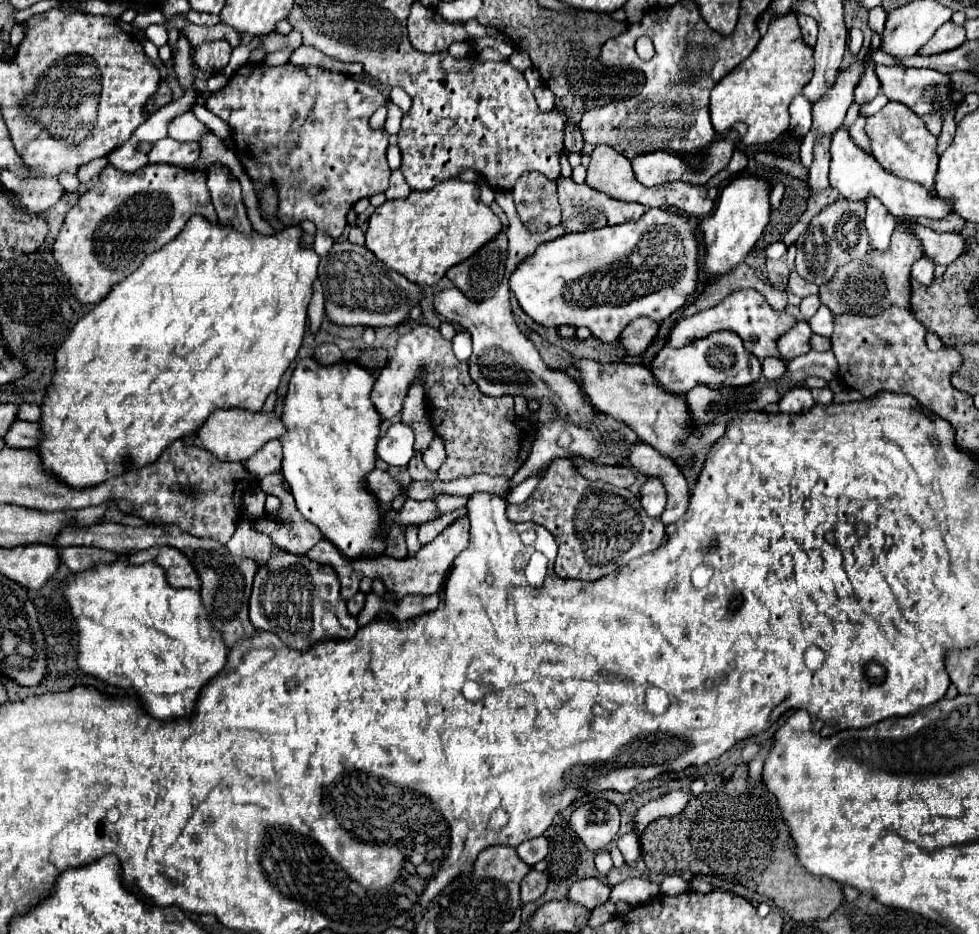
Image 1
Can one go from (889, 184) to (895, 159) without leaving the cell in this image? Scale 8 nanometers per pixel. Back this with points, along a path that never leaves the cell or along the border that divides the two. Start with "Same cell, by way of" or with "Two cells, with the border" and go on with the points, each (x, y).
Two cells, with the border (871, 153), (885, 171), (901, 179), (920, 183), (927, 186), (927, 189), (935, 188)

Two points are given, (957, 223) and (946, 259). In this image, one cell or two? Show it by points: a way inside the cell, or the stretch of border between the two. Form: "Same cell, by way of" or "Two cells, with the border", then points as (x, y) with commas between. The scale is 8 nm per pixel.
Two cells, with the border (914, 221), (915, 223), (924, 225), (925, 227), (928, 227), (929, 229), (936, 231), (942, 231), (945, 233), (961, 232)

